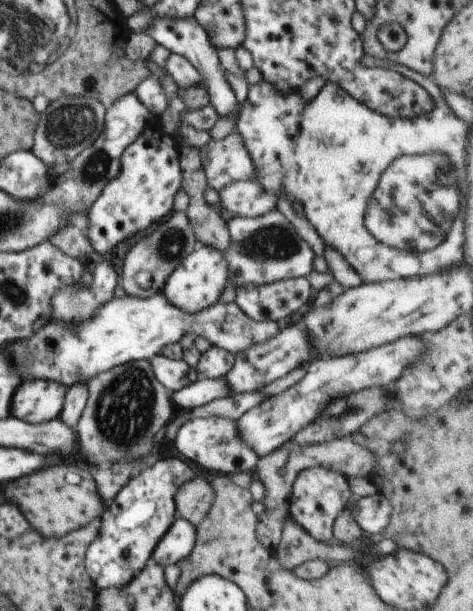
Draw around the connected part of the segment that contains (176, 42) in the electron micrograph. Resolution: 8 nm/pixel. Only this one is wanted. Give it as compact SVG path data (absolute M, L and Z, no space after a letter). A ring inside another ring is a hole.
M160 17L151 21L153 24L146 33L150 33L150 36L157 40L158 44L168 48L172 54L183 56L194 65L194 68L198 70L203 78L202 84L209 94L209 103L214 106L220 118L224 116L238 116L240 109L236 101L236 95L234 95L234 91L232 91L226 79L226 71L221 66L217 53L218 49L213 45L208 33L205 32L196 18L176 20Z

